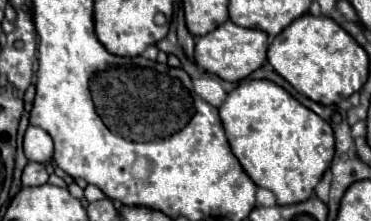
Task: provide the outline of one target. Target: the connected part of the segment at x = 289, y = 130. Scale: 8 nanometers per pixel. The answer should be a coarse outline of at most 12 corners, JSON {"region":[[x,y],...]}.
{"region":[[269,79],[219,107],[231,151],[277,197],[313,195],[333,129]]}

